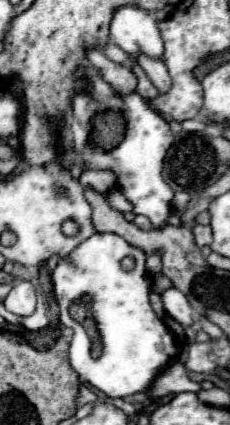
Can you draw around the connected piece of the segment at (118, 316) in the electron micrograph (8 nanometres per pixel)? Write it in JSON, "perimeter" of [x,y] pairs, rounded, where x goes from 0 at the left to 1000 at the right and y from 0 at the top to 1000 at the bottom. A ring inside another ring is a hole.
{"perimeter":[[[413,548],[278,609],[287,614],[261,614],[226,638],[226,664],[239,704],[261,718],[261,760],[322,774],[322,798],[304,807],[304,859],[357,901],[400,906],[470,934],[557,934],[600,920],[635,920],[704,864],[722,864],[774,835],[765,798],[722,774],[713,755],[661,732],[643,708],[661,661],[626,628],[635,600],[504,551]],[[539,605],[583,609],[583,633],[539,638],[522,628]],[[365,694],[391,699],[391,722],[443,784],[435,845],[391,840],[374,774],[296,741],[296,718]]]}

